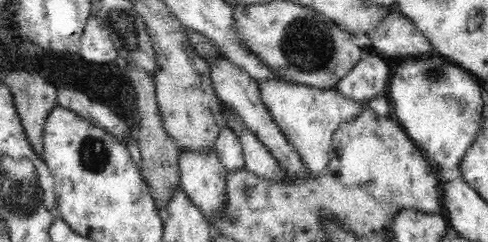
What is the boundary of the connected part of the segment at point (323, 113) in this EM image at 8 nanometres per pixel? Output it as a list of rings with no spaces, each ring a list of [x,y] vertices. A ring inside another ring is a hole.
[[[260,80],[258,88],[261,92],[261,100],[272,115],[272,119],[288,139],[290,147],[297,150],[310,177],[312,179],[325,177],[332,154],[334,132],[344,122],[354,120],[358,114],[362,114],[366,104],[345,98],[336,89],[320,90],[293,81]]]

